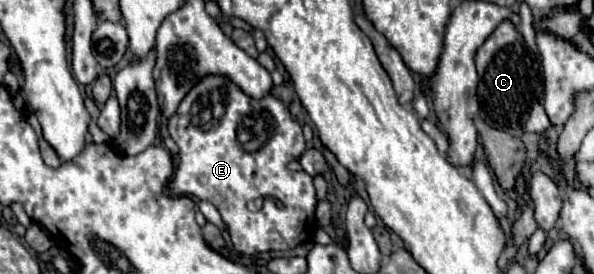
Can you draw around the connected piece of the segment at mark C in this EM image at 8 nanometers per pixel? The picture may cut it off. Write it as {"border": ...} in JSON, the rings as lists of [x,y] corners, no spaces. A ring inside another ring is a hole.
{"border":[[[503,21],[477,49],[475,65],[479,73],[477,97],[479,97],[479,117],[493,125],[495,129],[513,133],[529,119],[529,113],[537,101],[543,97],[543,73],[533,51],[527,47],[521,33],[511,21]]]}

